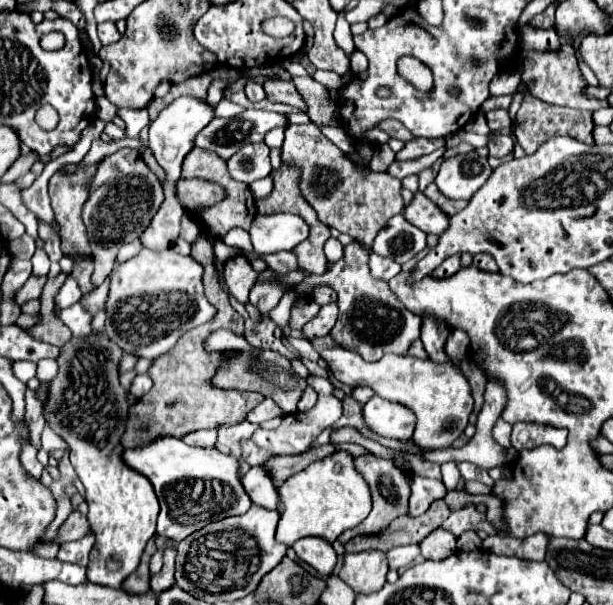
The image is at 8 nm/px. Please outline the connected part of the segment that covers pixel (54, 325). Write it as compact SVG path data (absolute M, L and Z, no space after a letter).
M61 272L55 280L49 280L49 282L45 284L40 296L41 324L27 328L27 332L29 332L33 338L43 340L43 342L53 344L53 346L63 346L63 344L67 344L67 340L71 340L71 336L73 336L71 330L69 330L59 318L53 316L55 294L57 294L59 288L63 286L65 278L67 278L67 276Z

